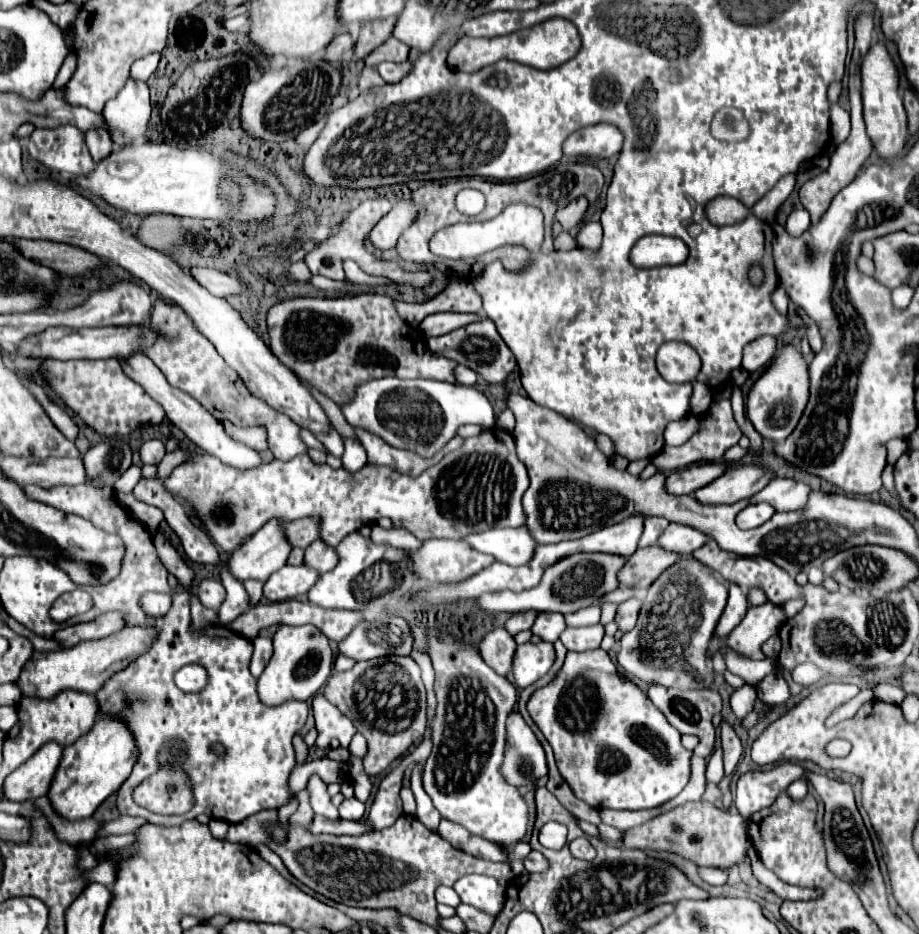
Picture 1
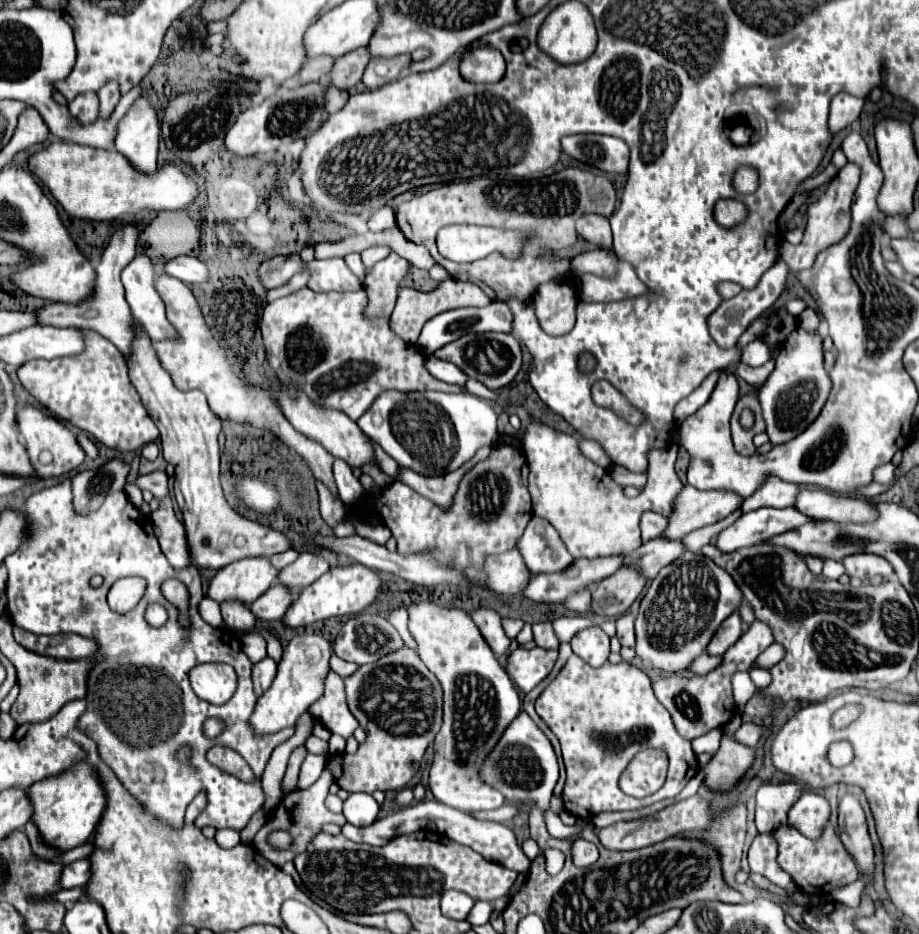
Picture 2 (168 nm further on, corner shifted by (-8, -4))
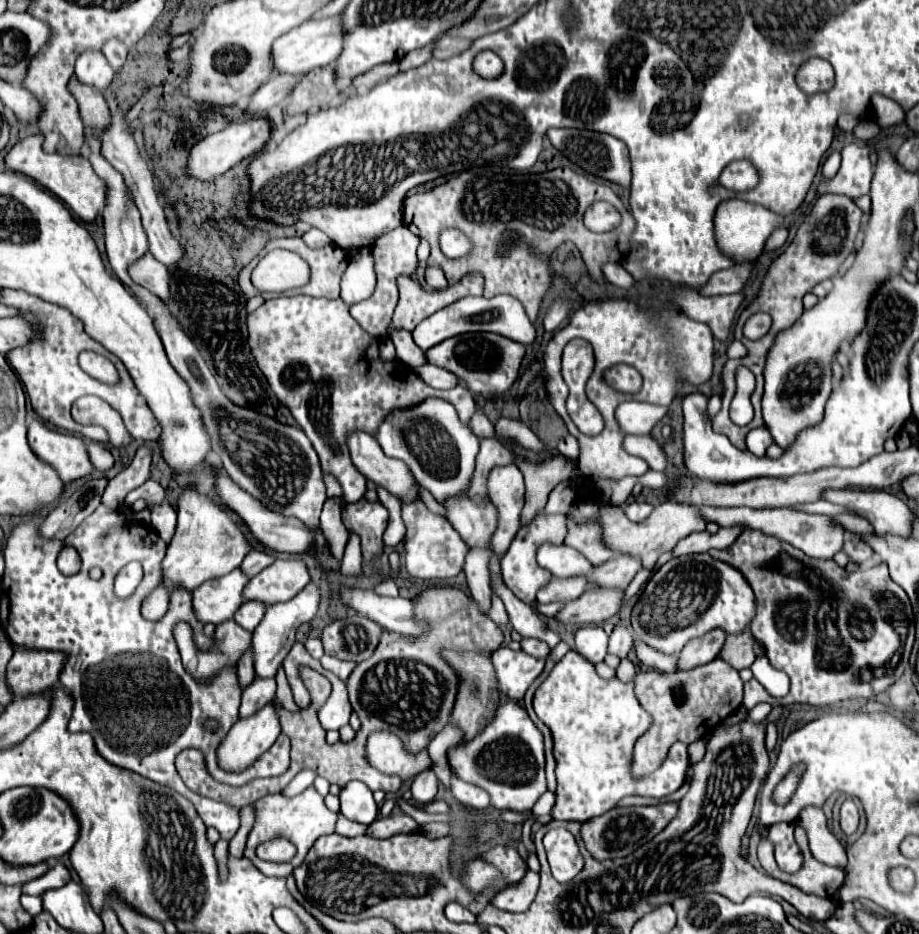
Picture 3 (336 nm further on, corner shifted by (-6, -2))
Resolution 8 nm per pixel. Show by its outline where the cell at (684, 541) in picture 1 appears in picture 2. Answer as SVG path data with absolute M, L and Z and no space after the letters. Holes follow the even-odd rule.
M655 538L651 542L645 542L643 546L633 552L633 564L645 568L645 576L653 580L661 568L677 560L685 552L683 540L669 540L669 538Z

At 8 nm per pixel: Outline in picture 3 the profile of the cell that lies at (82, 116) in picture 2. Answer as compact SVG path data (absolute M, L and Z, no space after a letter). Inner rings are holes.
M85 50L75 62L75 74L85 84L93 84L103 92L113 78L113 68L101 50Z

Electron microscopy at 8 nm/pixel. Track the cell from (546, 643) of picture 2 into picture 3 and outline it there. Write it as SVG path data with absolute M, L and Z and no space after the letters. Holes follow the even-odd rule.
M523 638L521 650L533 658L545 658L549 654L549 646L545 646L545 642L537 642L535 638Z

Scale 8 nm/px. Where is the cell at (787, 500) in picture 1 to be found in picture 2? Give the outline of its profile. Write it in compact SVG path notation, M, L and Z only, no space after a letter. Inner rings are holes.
M801 488L795 496L795 508L815 520L875 520L875 510L869 500L835 496L821 488Z

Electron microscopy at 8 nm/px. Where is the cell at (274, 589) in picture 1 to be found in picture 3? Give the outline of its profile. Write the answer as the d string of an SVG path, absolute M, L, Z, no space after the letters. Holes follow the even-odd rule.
M243 602L241 608L237 610L237 614L233 616L233 620L241 628L253 632L259 626L263 614L265 614L265 604L261 604L261 602Z

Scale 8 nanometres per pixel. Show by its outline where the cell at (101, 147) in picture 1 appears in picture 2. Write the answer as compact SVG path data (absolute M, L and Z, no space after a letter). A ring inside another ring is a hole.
M105 84L99 92L99 118L107 120L111 118L117 102L119 102L119 88L115 88L115 84Z

